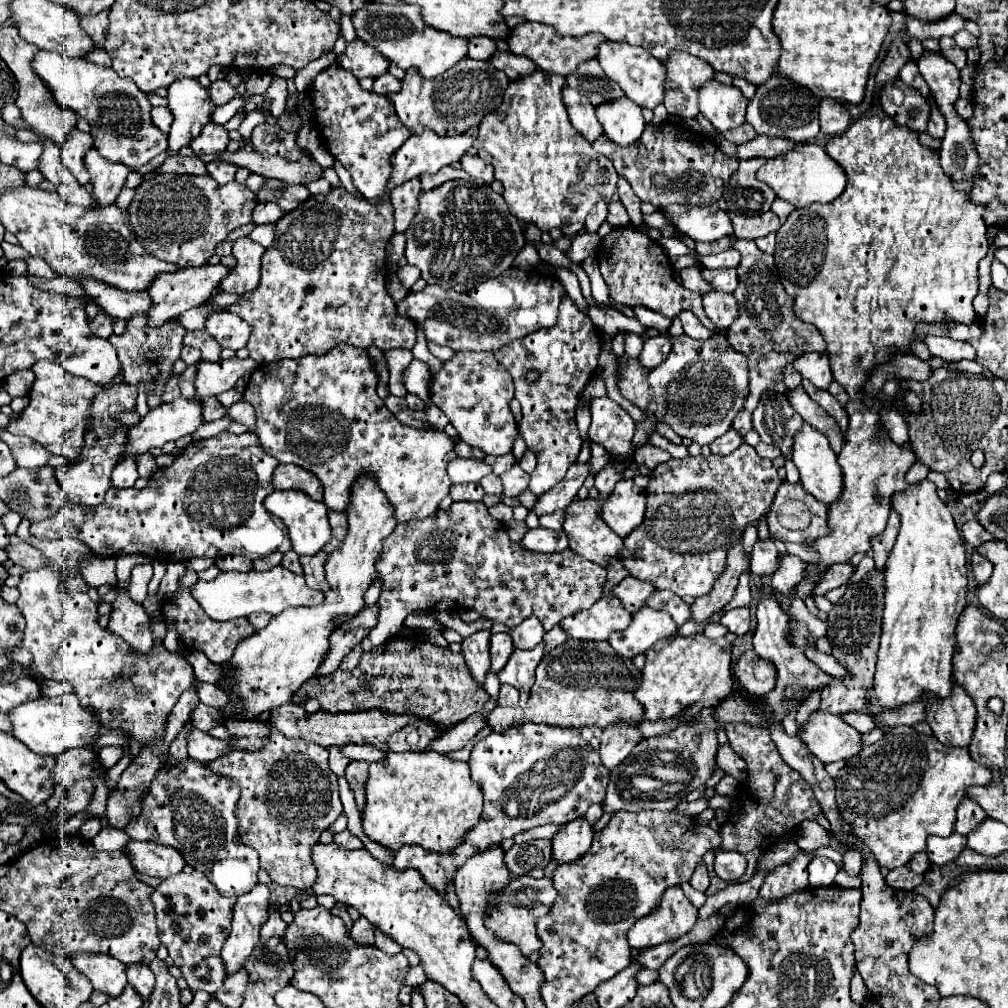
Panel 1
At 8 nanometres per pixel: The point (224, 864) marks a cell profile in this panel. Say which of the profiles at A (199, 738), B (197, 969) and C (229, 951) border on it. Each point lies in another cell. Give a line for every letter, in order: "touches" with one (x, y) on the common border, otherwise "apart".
A: touches (196, 760)
B: touches (214, 884)
C: touches (249, 891)

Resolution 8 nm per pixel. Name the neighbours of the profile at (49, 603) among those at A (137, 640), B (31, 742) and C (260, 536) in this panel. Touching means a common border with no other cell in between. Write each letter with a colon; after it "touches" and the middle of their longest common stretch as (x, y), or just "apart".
A: touches (128, 644)
B: touches (87, 706)
C: touches (66, 536)

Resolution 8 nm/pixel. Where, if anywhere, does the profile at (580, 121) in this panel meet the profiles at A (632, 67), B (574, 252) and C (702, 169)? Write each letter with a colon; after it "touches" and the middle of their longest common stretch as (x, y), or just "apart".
A: apart
B: apart
C: touches (597, 138)

